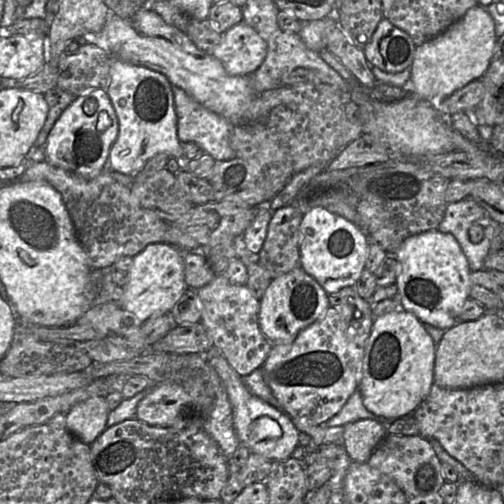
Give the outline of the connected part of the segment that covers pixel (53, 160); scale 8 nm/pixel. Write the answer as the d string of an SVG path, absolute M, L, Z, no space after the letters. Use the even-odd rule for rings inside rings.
M97 88L86 94L76 96L73 102L62 112L46 141L46 161L50 164L70 171L80 177L92 179L108 168L110 149L118 136L118 118L105 89ZM88 99L97 103L95 113L86 115L83 104ZM106 112L111 125L104 131L97 130L99 114Z

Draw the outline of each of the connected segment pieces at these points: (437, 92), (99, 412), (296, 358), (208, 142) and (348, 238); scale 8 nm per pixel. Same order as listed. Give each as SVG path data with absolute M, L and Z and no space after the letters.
M474 6L442 33L416 46L411 64L411 77L408 89L412 95L428 101L438 101L450 96L473 80L481 79L487 70L497 42L495 25L486 9Z
M90 397L75 404L65 414L65 429L82 442L91 445L107 428L109 412L106 397Z
M349 298L347 304L329 306L319 319L301 330L291 342L271 347L261 366L264 381L281 410L291 419L305 419L311 425L319 425L336 415L358 389L365 345L373 325L373 305L366 299Z
M172 85L172 90L179 141L197 143L215 161L235 158L230 146L233 124L200 105L183 89Z
M316 206L303 214L299 225L300 266L327 294L354 286L365 268L369 239L354 223Z

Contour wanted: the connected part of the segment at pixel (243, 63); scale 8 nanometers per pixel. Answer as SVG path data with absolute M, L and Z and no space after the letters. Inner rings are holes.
M240 22L222 34L220 43L211 53L231 76L250 76L262 64L267 44L258 32Z

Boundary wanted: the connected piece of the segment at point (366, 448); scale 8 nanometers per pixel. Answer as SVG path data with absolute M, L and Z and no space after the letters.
M372 419L357 420L343 427L343 447L351 461L359 463L367 462L381 440L389 434L384 425Z

